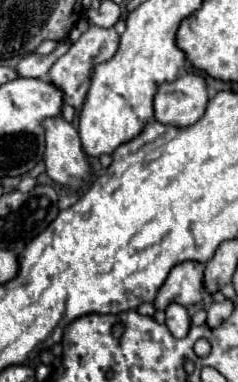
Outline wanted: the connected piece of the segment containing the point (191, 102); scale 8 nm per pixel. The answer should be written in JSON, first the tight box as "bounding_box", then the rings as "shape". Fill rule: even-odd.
{"bounding_box":[155,72,207,128],"shape":[[[187,72],[175,82],[165,82],[155,94],[155,120],[175,128],[195,124],[207,108],[207,84],[201,76]]]}

